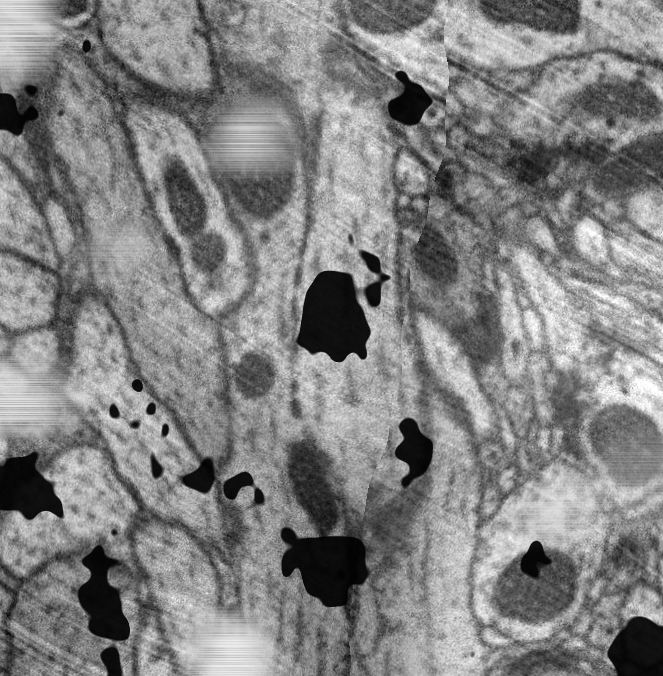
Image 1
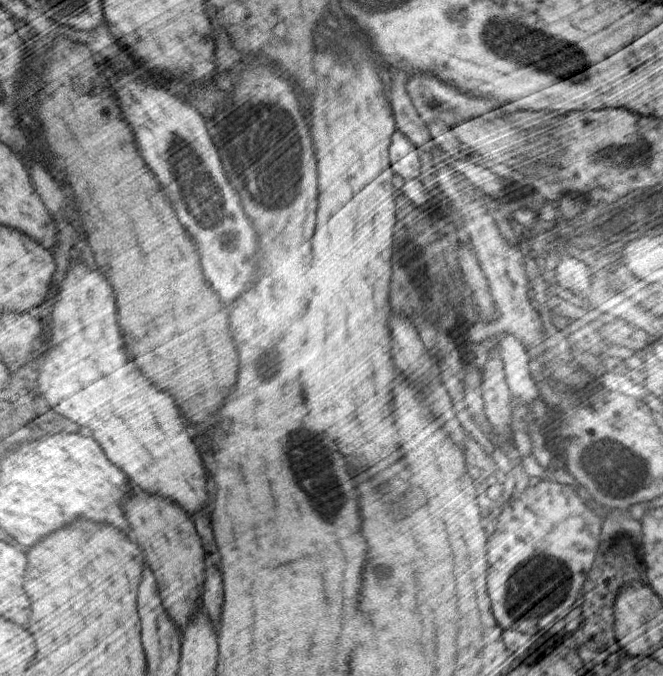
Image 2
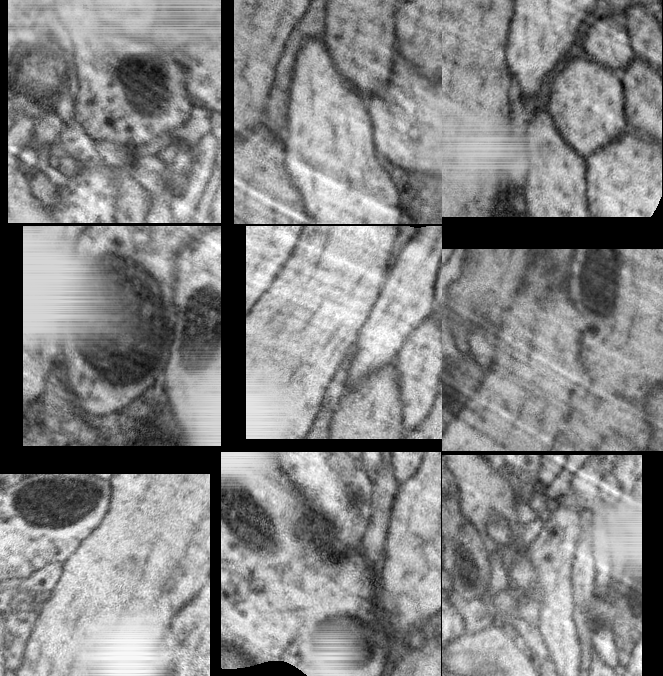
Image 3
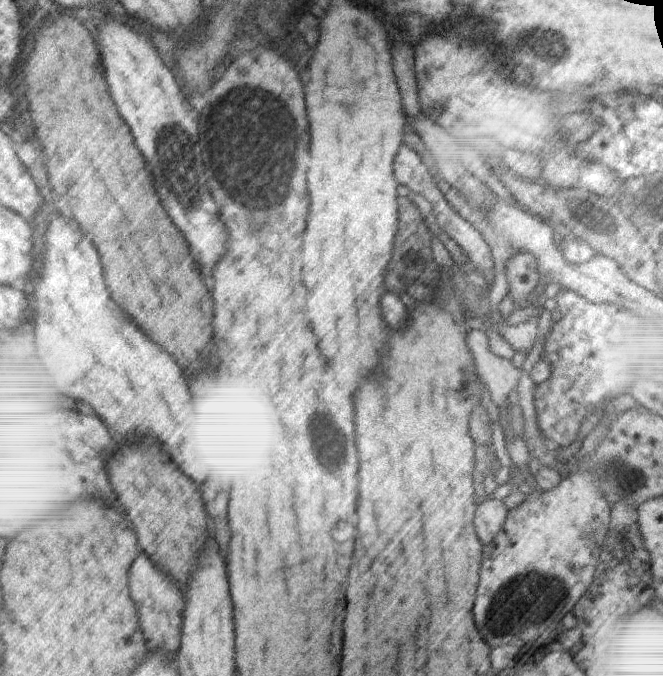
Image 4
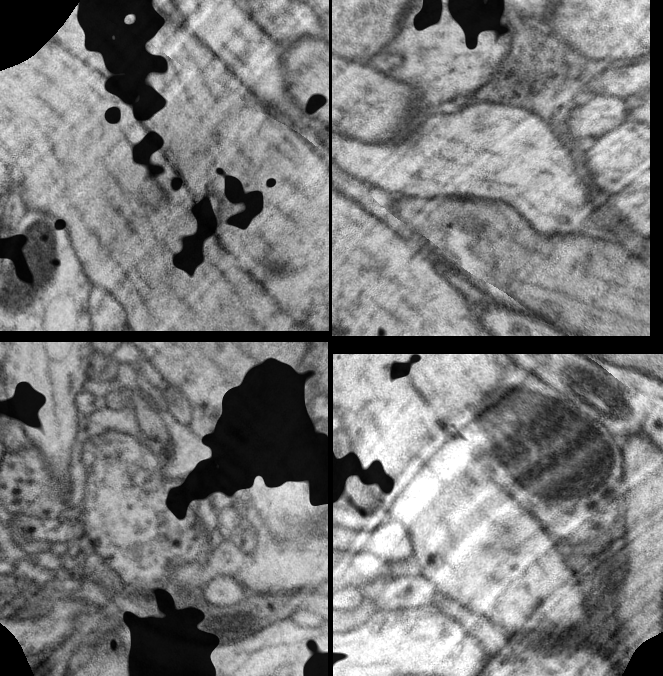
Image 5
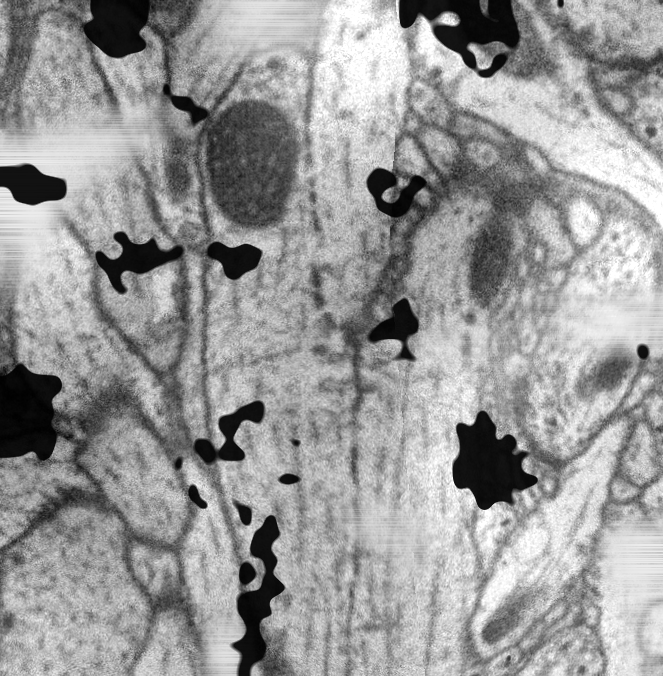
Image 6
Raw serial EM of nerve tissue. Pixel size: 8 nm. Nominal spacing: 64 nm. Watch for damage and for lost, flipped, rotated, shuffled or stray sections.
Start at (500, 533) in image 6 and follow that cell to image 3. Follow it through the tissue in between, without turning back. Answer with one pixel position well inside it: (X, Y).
(44, 579)

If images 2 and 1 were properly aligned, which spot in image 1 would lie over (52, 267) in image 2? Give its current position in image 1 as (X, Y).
(55, 286)

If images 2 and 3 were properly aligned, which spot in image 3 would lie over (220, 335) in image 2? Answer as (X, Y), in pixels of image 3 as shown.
(652, 439)

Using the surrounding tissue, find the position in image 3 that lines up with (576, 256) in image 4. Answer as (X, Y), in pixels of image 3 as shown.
(498, 535)

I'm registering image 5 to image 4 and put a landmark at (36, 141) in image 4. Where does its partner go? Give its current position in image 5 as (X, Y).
(638, 262)

